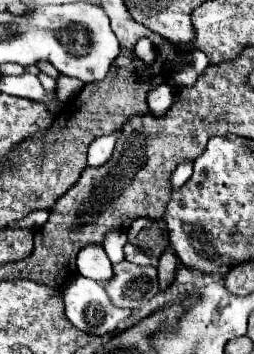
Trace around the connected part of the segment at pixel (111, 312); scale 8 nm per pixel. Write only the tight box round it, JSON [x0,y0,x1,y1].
[62,276,130,336]

